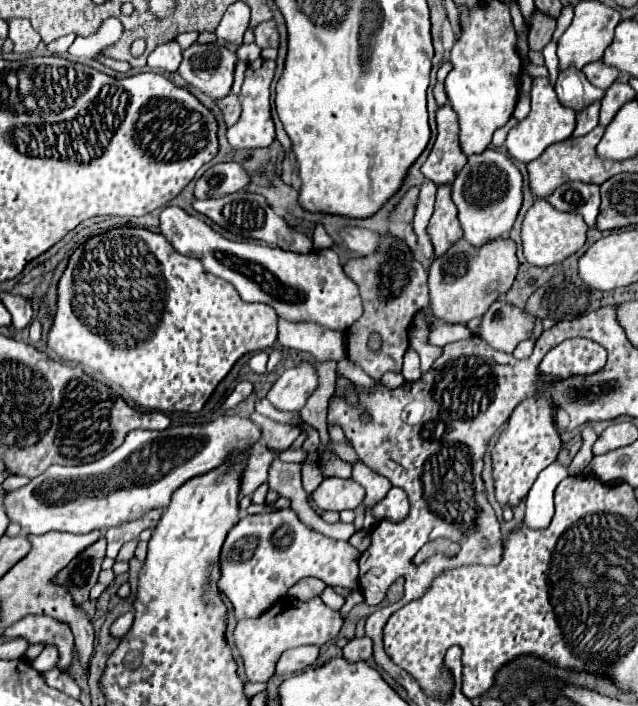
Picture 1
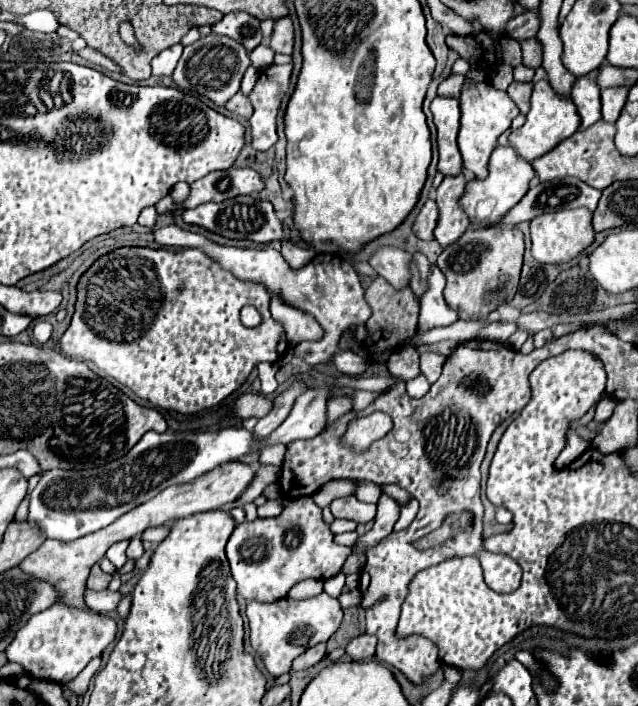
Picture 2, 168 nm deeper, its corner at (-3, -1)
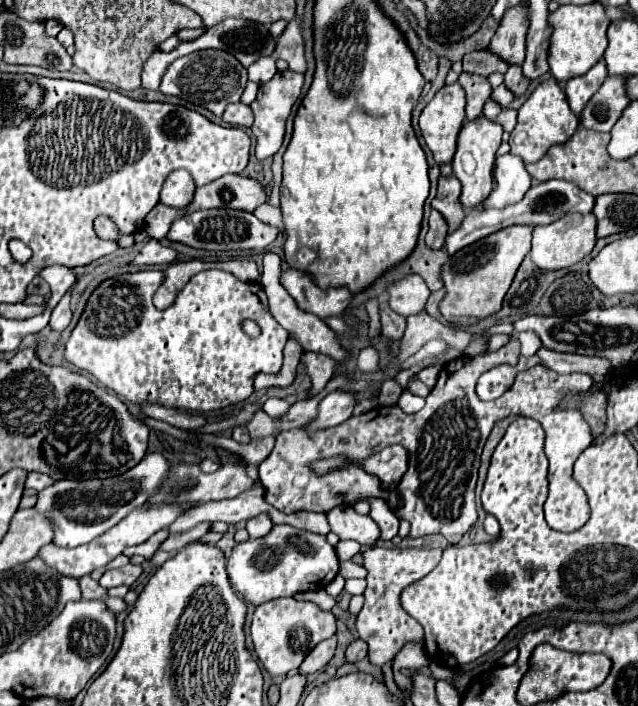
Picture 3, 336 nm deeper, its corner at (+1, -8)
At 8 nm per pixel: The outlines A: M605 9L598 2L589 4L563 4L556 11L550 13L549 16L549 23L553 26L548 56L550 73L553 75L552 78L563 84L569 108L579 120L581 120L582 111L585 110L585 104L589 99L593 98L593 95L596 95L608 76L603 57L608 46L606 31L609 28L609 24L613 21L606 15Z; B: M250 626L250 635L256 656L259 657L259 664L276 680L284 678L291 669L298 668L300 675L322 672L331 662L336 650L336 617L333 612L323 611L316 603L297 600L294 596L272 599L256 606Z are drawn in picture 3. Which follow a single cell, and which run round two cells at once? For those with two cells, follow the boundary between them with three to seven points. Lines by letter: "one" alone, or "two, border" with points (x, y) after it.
A: two, border (602, 58), (583, 74), (562, 83)
B: two, border (334, 636), (321, 640), (304, 657), (298, 667)

